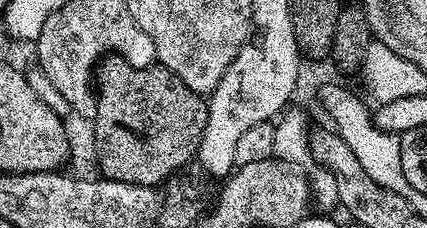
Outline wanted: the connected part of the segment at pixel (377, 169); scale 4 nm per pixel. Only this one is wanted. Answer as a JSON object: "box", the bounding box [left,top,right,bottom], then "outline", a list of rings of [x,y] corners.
{"box":[295,62,404,188],"outline":[[[314,62],[301,63],[297,71],[295,97],[309,103],[314,111],[312,120],[318,126],[330,125],[339,137],[345,139],[357,159],[361,160],[361,167],[368,172],[369,177],[387,188],[399,187],[404,184],[401,171],[400,136],[398,134],[382,132],[375,127],[372,112],[366,109],[364,103],[349,89],[331,81],[325,81],[315,86]]]}

